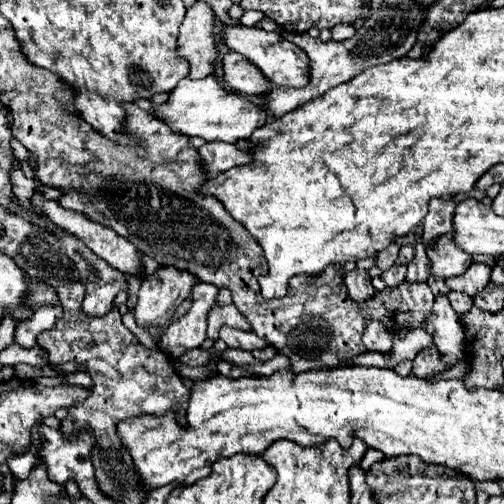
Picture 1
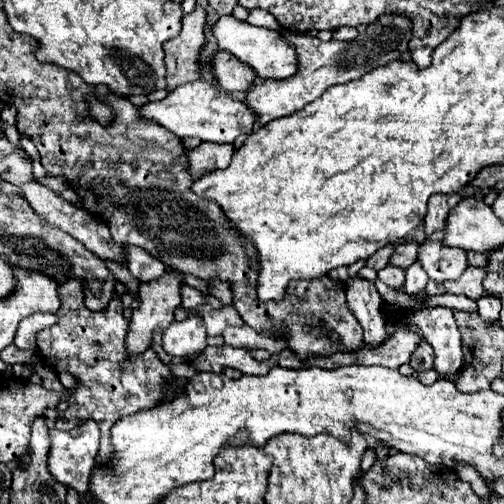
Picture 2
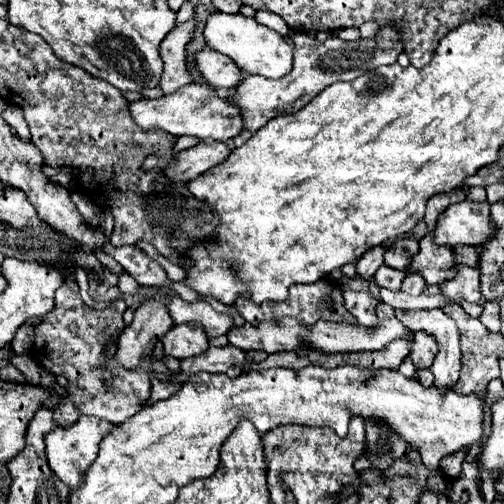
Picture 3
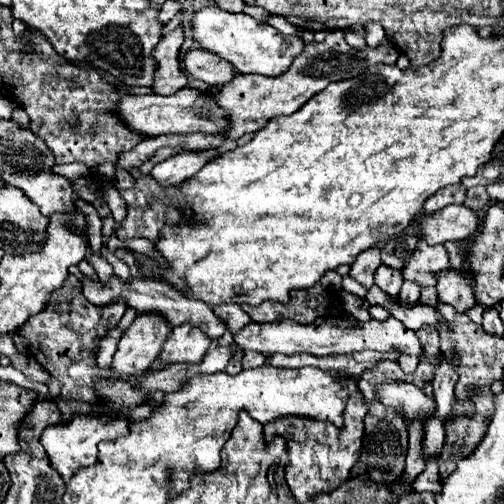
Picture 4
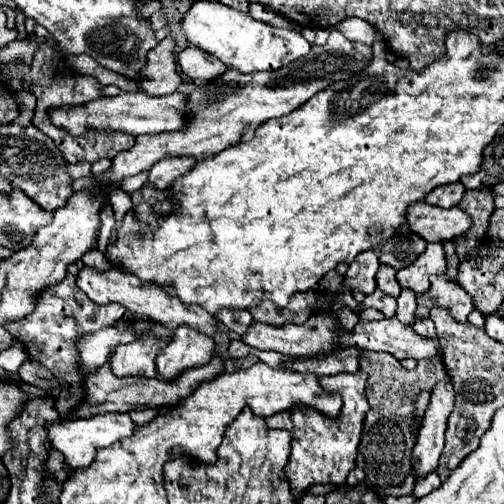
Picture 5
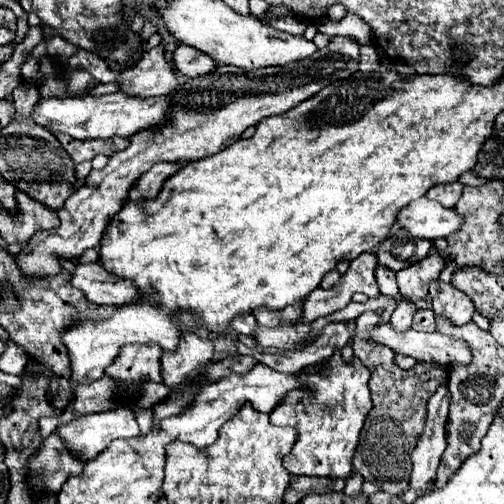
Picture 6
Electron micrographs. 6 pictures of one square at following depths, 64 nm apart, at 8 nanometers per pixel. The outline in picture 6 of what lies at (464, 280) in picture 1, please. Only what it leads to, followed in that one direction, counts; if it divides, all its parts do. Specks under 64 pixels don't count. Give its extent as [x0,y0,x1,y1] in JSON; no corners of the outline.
[430,280,474,324]

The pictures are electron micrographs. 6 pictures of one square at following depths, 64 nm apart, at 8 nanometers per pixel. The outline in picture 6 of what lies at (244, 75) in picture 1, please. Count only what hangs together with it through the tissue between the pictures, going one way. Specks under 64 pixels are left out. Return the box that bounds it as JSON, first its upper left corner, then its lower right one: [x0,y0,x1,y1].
[172,44,216,78]

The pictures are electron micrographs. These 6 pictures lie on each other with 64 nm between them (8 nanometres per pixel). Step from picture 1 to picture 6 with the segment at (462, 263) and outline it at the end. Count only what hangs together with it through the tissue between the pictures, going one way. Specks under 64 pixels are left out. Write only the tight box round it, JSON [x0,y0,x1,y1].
[396,248,444,302]

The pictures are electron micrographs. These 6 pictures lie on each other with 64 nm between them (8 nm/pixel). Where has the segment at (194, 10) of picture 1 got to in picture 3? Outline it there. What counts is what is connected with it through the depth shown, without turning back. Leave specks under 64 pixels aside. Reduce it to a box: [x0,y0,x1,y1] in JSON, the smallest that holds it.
[160,20,194,94]

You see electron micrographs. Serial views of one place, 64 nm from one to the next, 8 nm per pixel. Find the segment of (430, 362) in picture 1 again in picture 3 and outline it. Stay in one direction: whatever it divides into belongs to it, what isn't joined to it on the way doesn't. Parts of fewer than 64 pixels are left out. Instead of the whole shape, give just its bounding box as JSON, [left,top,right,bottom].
[410,332,438,370]

